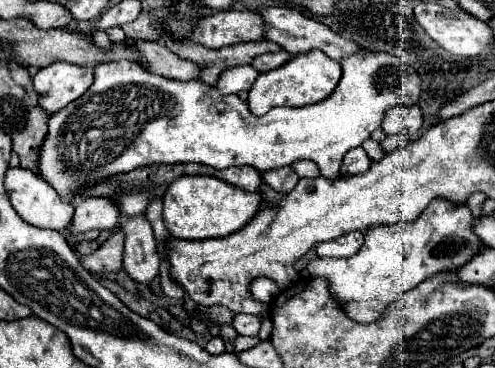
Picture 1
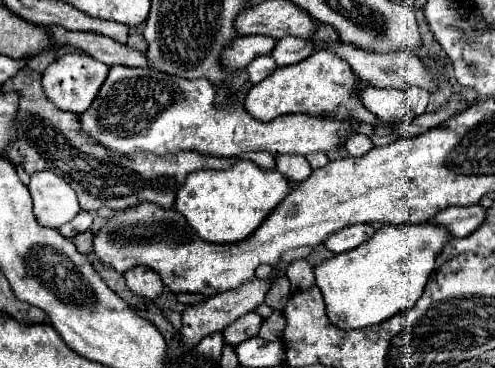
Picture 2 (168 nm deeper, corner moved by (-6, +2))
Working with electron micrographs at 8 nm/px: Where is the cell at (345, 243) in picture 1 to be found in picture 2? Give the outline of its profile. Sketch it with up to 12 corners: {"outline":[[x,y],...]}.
{"outline":[[351,224],[327,236],[333,254],[361,246],[373,234],[371,224]]}

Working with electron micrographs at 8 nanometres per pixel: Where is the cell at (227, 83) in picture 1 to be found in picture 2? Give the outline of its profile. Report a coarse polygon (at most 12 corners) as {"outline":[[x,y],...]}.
{"outline":[[259,56],[247,66],[249,82],[261,82],[275,68],[271,56]]}

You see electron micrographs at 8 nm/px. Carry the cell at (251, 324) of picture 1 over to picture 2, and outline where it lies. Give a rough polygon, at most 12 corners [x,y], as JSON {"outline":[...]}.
{"outline":[[247,312],[223,330],[225,344],[257,336],[261,316]]}

